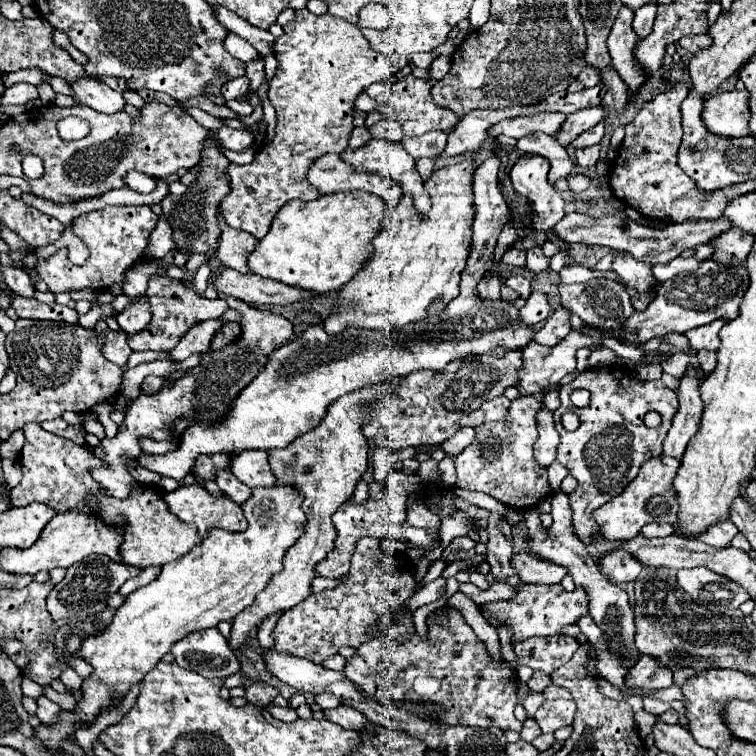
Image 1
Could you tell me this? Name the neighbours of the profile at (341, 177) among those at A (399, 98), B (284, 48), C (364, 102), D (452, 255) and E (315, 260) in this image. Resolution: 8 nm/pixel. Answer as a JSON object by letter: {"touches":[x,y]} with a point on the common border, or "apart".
{"A":"apart","B":{"touches":[311,164]},"C":"apart","D":{"touches":[398,203]},"E":{"touches":[360,190]}}

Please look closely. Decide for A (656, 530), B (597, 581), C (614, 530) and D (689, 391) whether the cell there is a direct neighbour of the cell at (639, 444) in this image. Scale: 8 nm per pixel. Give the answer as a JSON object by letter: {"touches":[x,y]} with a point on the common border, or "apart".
{"A":"apart","B":{"touches":[571,523]},"C":{"touches":[620,493]},"D":{"touches":[671,423]}}

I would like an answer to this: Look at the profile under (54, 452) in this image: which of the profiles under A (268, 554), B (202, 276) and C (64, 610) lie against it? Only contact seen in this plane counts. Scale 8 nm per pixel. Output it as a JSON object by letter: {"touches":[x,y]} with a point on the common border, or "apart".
{"A":{"touches":[184,553]},"B":"apart","C":{"touches":[132,565]}}

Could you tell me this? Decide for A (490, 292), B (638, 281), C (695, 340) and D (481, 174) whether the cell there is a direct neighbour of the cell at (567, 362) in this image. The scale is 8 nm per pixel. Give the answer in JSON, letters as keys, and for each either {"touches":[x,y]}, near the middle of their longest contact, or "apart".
{"A":"apart","B":"apart","C":"apart","D":{"touches":[526,344]}}

